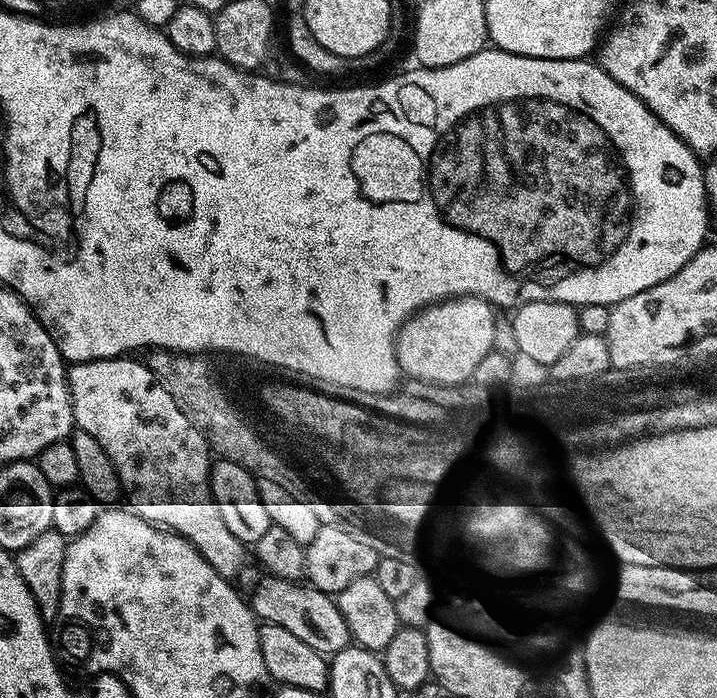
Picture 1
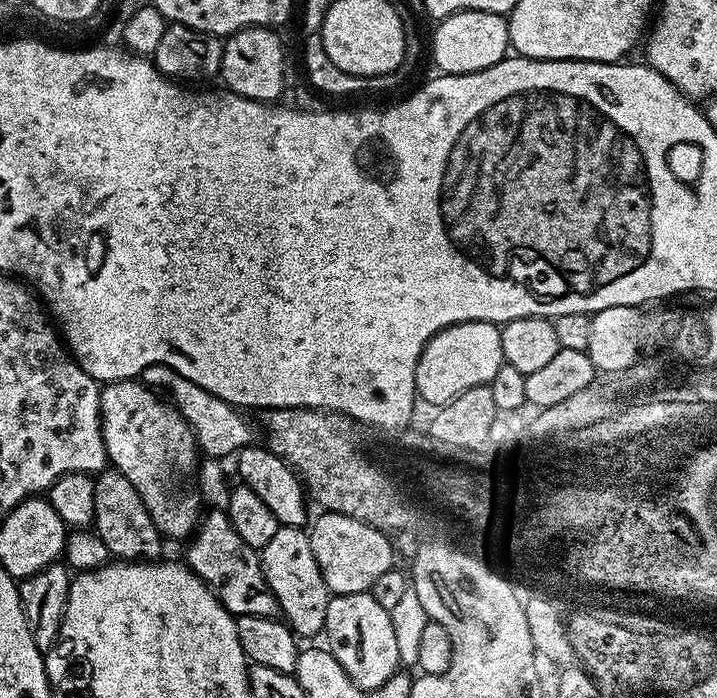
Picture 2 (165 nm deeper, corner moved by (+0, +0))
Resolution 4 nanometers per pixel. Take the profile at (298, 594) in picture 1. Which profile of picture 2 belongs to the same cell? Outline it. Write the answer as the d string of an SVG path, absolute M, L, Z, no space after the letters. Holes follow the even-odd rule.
M205 511L186 547L188 547L188 557L186 557L188 567L194 574L198 574L198 578L202 578L202 582L206 582L208 589L219 598L222 606L226 606L226 610L233 616L276 618L281 615L278 602L262 574L259 551L246 546L246 542L238 538L227 511Z

